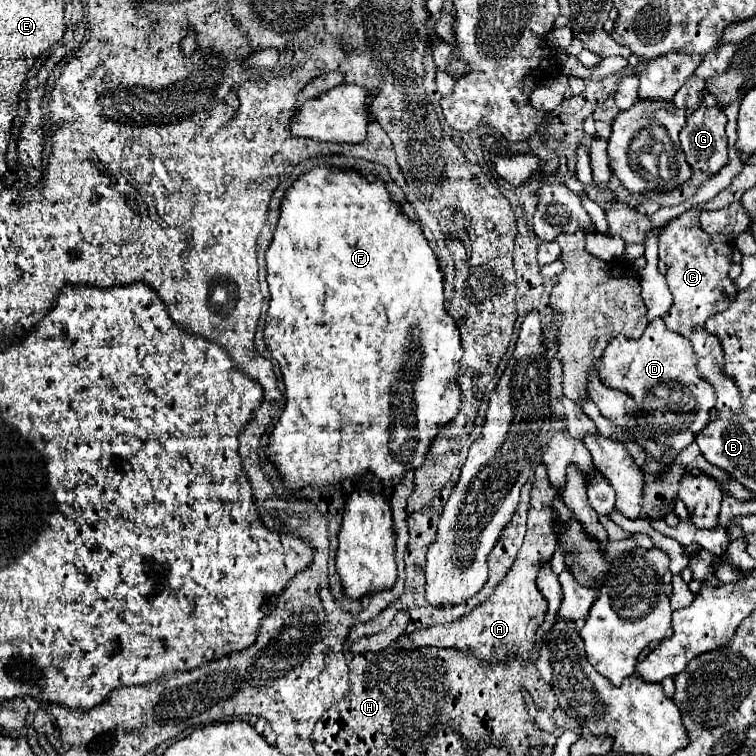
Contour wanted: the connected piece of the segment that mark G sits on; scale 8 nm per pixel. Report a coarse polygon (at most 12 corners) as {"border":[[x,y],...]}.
{"border":[[700,107],[680,131],[694,171],[728,163],[726,115]]}

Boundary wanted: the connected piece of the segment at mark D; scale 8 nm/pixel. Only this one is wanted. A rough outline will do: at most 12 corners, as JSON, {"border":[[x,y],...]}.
{"border":[[658,317],[598,363],[646,439],[688,447],[716,405],[692,345]]}

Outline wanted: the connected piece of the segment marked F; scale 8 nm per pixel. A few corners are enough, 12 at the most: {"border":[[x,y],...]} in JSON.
{"border":[[314,167],[266,251],[288,495],[388,491],[460,333],[384,181]]}

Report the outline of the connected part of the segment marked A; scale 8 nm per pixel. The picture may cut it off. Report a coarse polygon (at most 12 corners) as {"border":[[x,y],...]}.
{"border":[[544,465],[508,575],[464,619],[414,645],[494,665],[532,657],[546,601],[536,575],[558,543]]}

